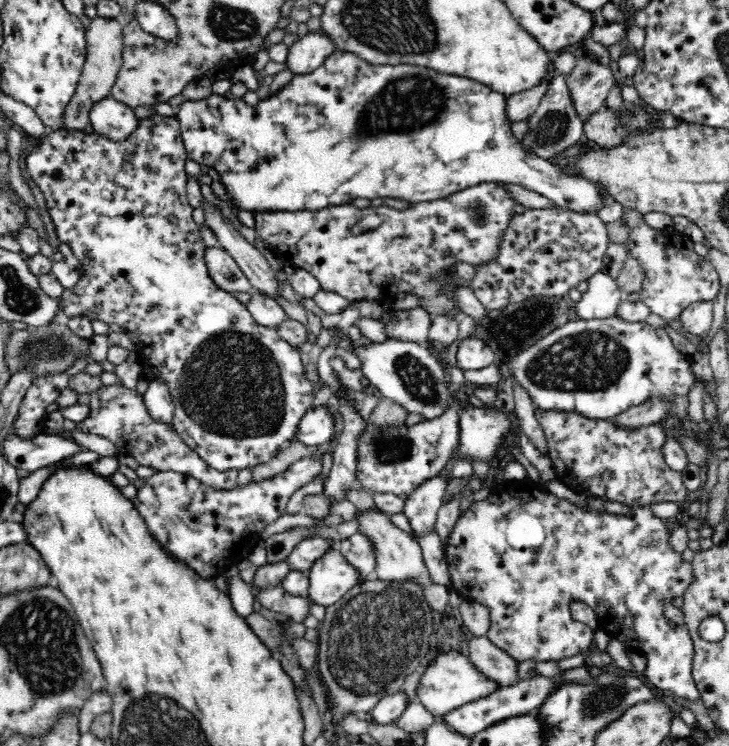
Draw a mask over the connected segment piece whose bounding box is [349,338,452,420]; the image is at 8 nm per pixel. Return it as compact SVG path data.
M387 338L382 343L372 342L370 346L353 346L353 342L349 341L353 353L361 361L361 369L369 373L371 385L380 391L381 396L388 397L402 405L408 411L408 414L421 414L422 420L432 420L450 408L452 395L450 395L450 390L448 390L445 380L446 369L423 344L418 342L402 342L395 338Z

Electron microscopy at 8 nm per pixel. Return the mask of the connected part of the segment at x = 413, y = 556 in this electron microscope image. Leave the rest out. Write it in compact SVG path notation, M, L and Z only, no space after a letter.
M377 507L365 511L357 509L357 515L354 520L360 523L358 532L370 537L376 549L375 577L388 582L406 582L411 580L421 584L424 598L428 606L436 612L444 612L444 608L449 606L449 589L446 585L436 584L430 579L430 574L423 561L423 552L421 546L414 540L406 528L400 529L392 522L390 515L380 511Z

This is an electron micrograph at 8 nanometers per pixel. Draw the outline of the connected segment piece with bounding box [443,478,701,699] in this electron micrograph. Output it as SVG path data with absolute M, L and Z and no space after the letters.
M528 478L519 481L505 480L503 483L493 484L488 490L488 495L484 500L472 502L468 509L460 514L450 536L443 542L444 556L447 562L448 574L451 580L452 590L458 594L463 600L477 602L485 606L490 613L490 626L487 637L502 650L506 651L512 658L517 661L535 658L537 661L543 660L560 660L562 658L570 658L579 652L588 649L590 632L584 623L572 620L570 603L580 600L586 603L596 613L600 627L604 629L610 638L622 642L626 649L638 652L646 656L646 669L643 671L643 678L646 678L648 684L656 686L664 690L671 690L675 696L681 696L686 699L701 698L701 694L697 689L693 674L692 661L694 645L687 627L674 626L670 620L664 615L664 604L672 602L678 596L688 590L688 586L692 584L692 565L682 559L682 555L675 552L670 547L670 533L674 521L662 520L656 518L652 513L652 505L633 506L631 514L610 514L607 511L598 512L588 507L588 505L580 507L570 503L564 498L555 497L555 495L544 488L530 482Z

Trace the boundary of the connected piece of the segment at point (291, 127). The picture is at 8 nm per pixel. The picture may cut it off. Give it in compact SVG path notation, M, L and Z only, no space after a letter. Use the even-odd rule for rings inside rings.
M337 49L325 58L324 62L314 72L296 74L286 86L275 92L275 94L265 95L265 99L250 106L242 98L231 96L229 99L225 95L212 93L202 100L184 101L177 109L175 116L180 121L181 135L185 146L187 158L195 160L198 164L205 164L214 168L220 176L220 182L225 186L228 194L236 203L237 210L248 210L253 215L256 212L296 212L304 209L305 211L316 211L320 208L336 206L336 204L350 204L355 198L400 198L410 203L432 202L440 200L460 192L464 188L470 188L477 184L498 182L518 184L528 190L537 192L549 198L556 206L562 209L570 209L574 212L597 213L604 206L605 195L596 189L596 185L583 179L582 177L572 177L564 174L558 167L554 166L549 160L544 160L536 156L533 152L526 150L521 143L512 135L510 126L512 122L508 120L505 111L506 99L504 96L489 86L464 78L463 76L446 76L440 72L434 72L424 66L408 66L408 64L392 65L371 65L366 60L358 57L356 53Z

